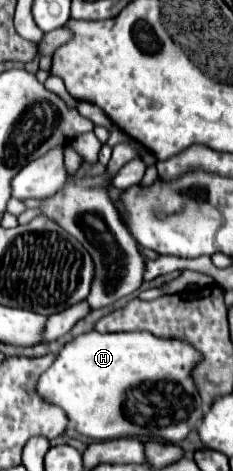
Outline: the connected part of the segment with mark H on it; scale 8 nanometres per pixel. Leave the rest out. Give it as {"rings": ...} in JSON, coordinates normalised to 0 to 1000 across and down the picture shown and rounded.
{"rings":[[[412,701],[326,713],[292,726],[240,769],[172,798],[155,828],[172,841],[240,862],[258,862],[292,887],[326,900],[352,926],[395,934],[481,934],[532,926],[635,926],[704,938],[781,938],[876,887],[867,845],[841,828],[824,786],[858,773],[858,747],[790,722],[670,718],[635,705],[498,705],[429,709]]]}

